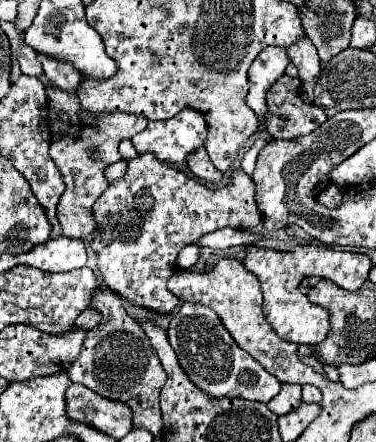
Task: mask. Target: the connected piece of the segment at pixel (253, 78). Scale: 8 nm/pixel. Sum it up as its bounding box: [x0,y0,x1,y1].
[247,46,289,115]

